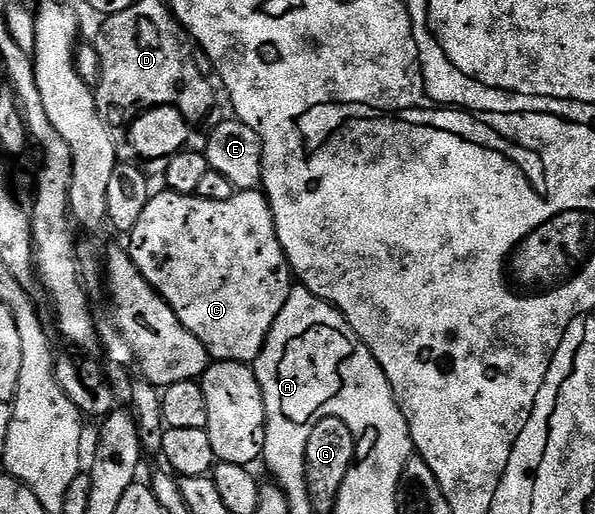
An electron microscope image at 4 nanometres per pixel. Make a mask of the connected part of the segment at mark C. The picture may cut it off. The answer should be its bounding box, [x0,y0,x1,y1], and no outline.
[127,190,291,364]

